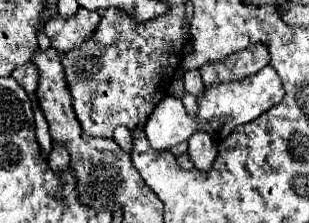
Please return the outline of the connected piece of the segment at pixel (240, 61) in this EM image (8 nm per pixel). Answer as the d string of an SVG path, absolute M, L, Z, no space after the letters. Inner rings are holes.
M254 43L248 49L236 51L226 61L220 63L206 63L200 73L204 85L216 85L216 83L230 83L240 81L244 77L250 77L258 73L262 67L270 63L270 51L268 45Z

